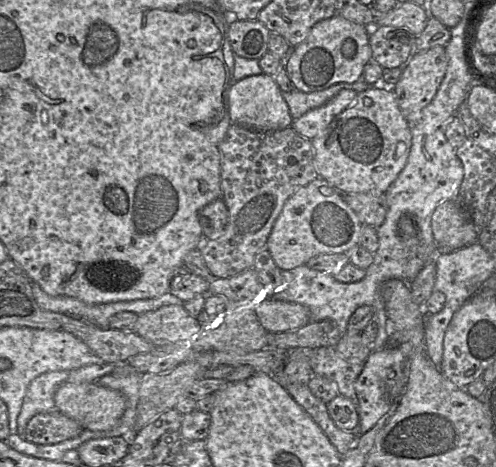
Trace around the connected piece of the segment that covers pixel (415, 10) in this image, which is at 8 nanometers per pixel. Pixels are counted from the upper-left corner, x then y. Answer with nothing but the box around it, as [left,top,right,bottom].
[375,2,428,36]

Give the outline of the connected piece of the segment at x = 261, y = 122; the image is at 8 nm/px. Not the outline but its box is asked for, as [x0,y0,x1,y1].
[228,76,294,132]

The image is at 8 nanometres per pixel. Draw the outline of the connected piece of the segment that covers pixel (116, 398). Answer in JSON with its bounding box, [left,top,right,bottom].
[54,382,126,429]

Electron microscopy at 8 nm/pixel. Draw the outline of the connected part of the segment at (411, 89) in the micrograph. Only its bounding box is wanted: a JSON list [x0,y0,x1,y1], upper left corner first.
[394,46,448,126]

